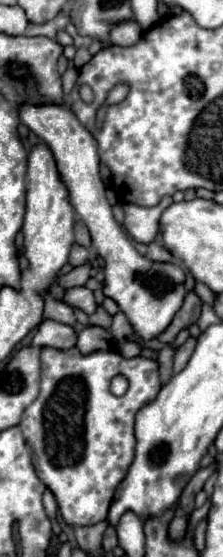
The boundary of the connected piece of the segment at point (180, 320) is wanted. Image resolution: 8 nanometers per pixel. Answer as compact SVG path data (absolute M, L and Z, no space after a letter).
M190 291L190 293L186 295L186 299L184 299L182 309L174 315L172 323L158 335L158 339L160 339L162 343L172 343L172 341L176 339L176 335L178 335L182 329L186 329L186 327L190 327L192 323L198 321L200 309L202 309L200 297L198 297L194 291Z

